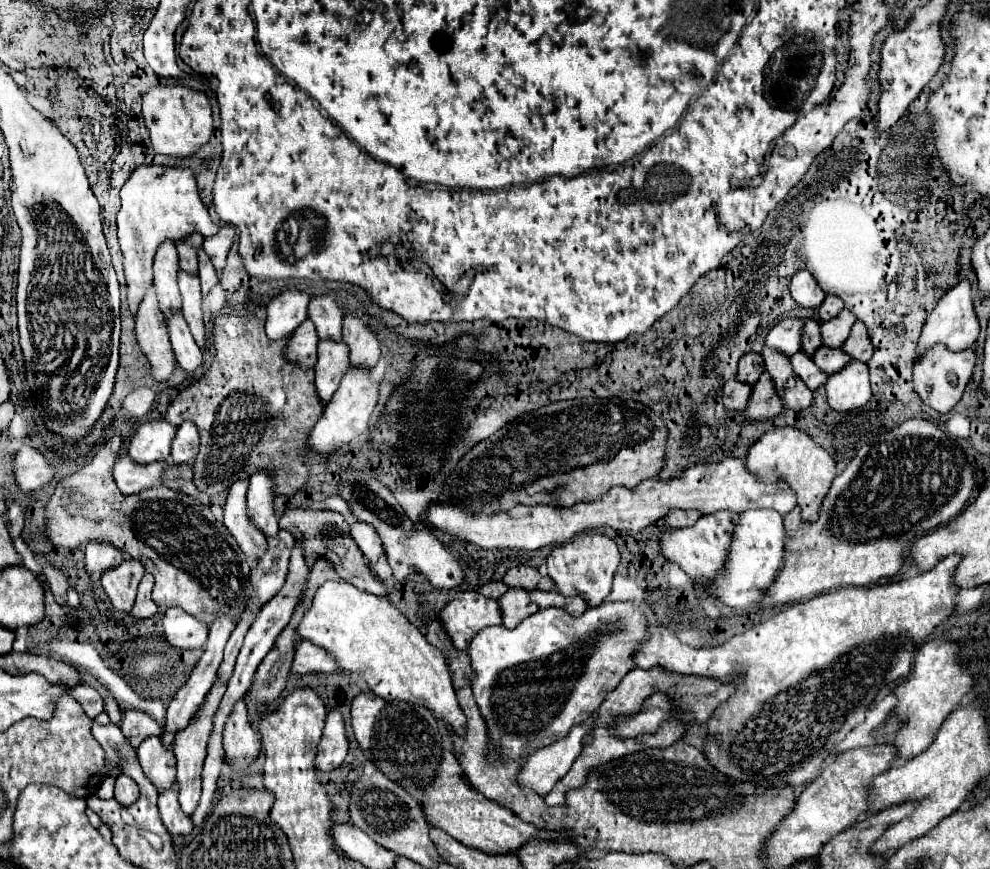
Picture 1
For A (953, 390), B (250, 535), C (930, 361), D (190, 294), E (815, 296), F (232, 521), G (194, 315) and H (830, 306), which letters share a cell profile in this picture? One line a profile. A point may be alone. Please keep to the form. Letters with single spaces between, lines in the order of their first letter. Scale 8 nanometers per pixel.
A C
B F
D G
E
H

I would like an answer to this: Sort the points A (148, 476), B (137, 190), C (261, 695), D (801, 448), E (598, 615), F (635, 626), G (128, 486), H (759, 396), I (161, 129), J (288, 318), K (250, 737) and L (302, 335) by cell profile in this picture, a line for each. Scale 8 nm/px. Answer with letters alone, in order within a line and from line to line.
A G
B
C
D
E F
H
I
J
K
L

